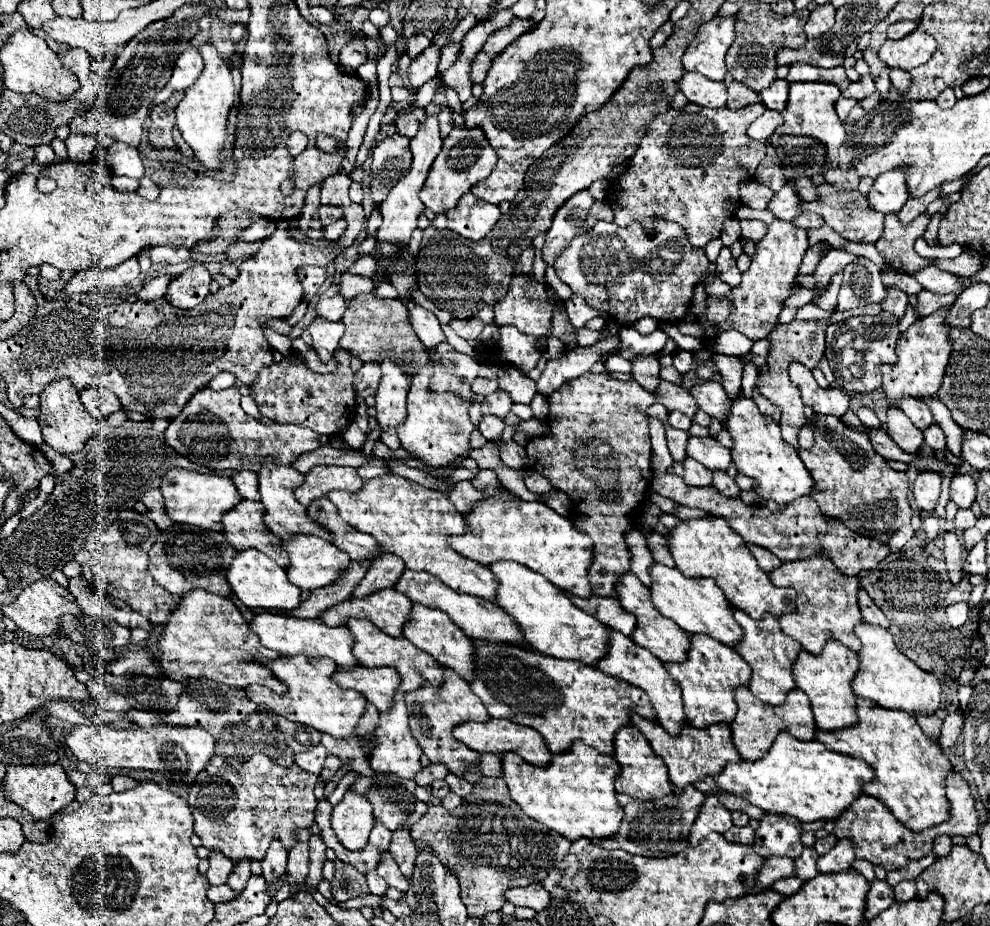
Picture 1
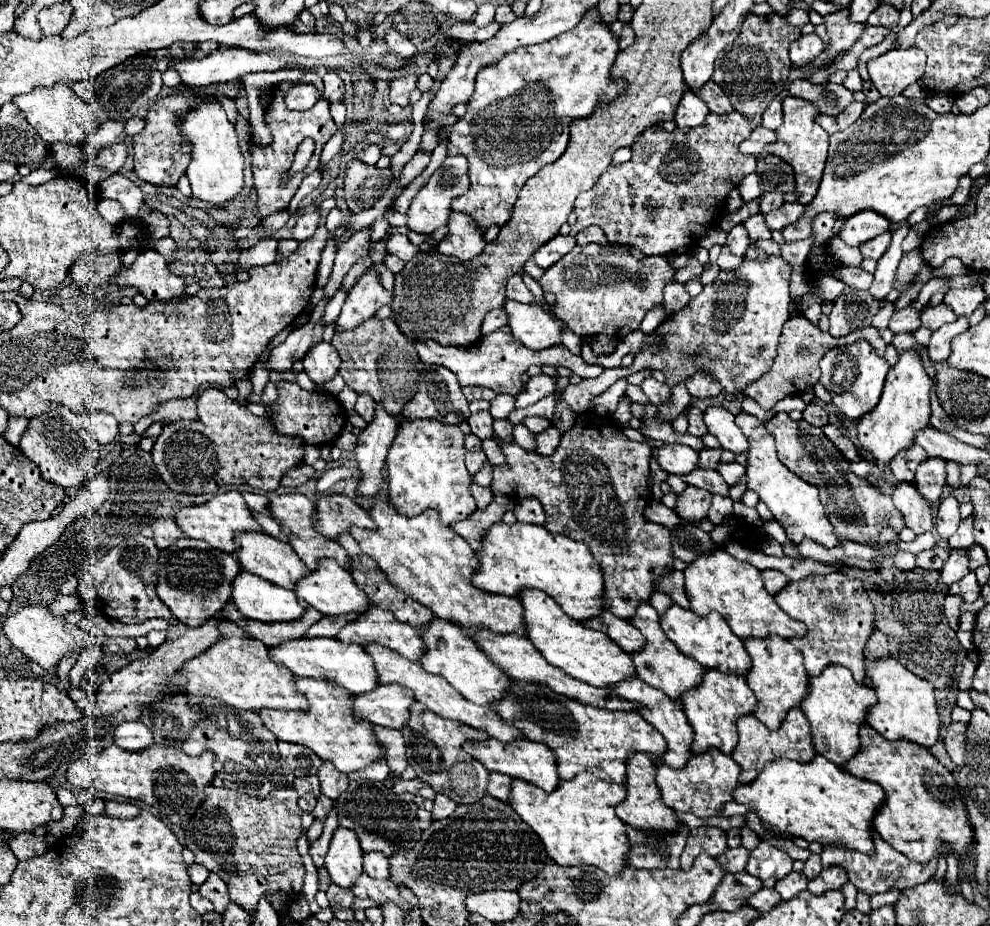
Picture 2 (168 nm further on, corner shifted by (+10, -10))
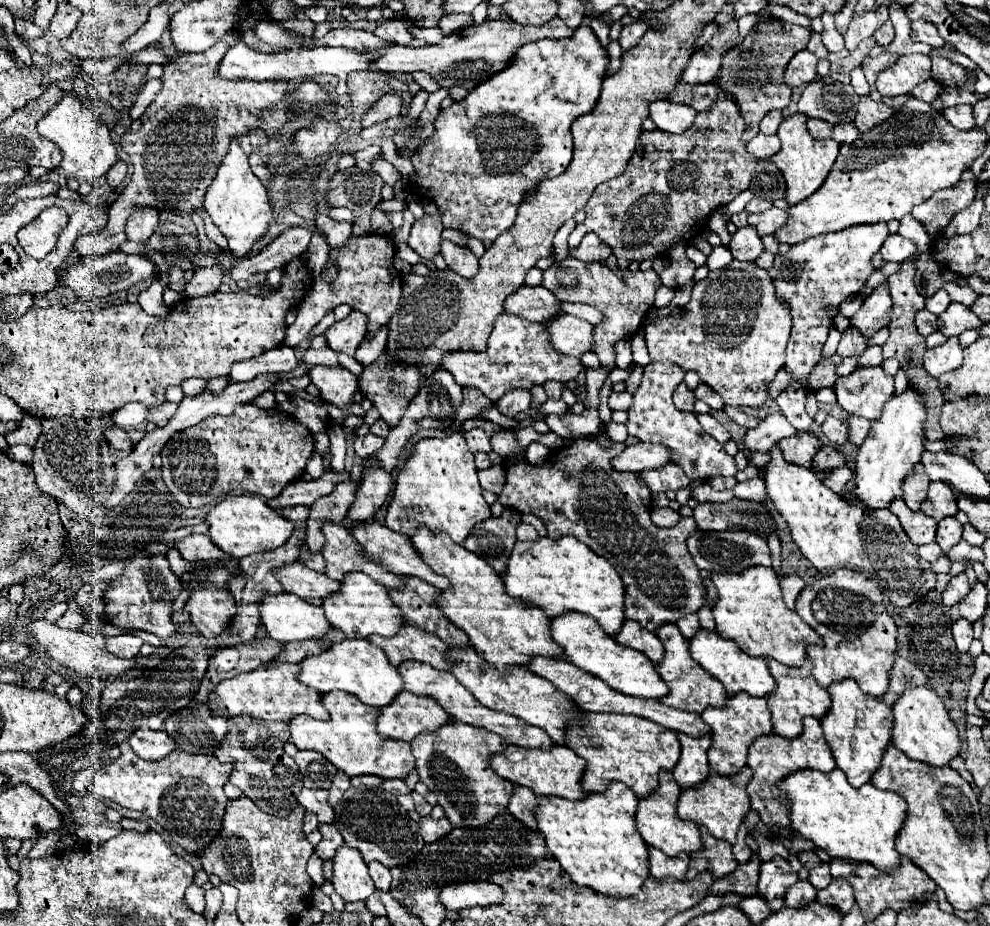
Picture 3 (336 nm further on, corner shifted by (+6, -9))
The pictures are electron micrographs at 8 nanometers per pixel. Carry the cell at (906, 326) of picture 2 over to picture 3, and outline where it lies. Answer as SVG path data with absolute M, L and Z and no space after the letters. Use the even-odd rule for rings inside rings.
M926 309L918 311L918 315L916 315L916 327L918 327L920 335L928 337L930 333L938 331L938 323L936 321L938 321L938 315L934 315L934 313L926 311Z

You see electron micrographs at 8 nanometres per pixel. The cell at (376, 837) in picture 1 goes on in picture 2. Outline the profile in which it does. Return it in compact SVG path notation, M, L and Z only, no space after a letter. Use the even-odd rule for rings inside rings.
M366 852L364 854L364 872L372 878L388 878L390 870L388 870L388 858L384 854L378 852Z

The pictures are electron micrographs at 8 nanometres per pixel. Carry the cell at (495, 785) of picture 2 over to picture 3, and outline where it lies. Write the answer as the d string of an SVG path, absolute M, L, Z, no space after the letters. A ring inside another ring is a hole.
M516 785L510 805L508 805L508 811L530 831L538 831L538 825L534 821L534 805L538 805L536 795L528 787Z

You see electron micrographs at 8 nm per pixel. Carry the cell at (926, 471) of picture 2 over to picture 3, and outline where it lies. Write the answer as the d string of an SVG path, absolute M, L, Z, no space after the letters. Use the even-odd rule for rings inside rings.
M934 481L930 483L930 489L928 489L928 497L926 501L922 503L920 511L936 521L942 521L944 517L950 517L950 515L956 515L958 513L958 507L956 507L956 495L954 491L950 489L948 483L944 481Z

